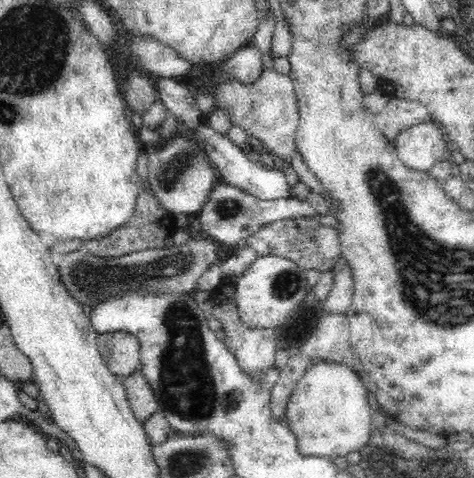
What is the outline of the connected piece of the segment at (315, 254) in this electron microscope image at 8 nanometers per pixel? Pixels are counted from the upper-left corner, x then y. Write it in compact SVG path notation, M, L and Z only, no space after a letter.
M296 216L296 218L288 218L288 220L278 220L274 224L268 224L268 226L256 230L246 242L260 256L274 254L274 256L280 256L280 258L288 258L296 266L304 268L306 272L312 270L312 268L320 270L320 274L332 272L332 268L342 258L342 248L340 248L340 242L338 242L336 228L334 226L316 224L316 218L304 218L304 216Z

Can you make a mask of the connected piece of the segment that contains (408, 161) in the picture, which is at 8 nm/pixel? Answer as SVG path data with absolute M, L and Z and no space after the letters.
M424 122L412 126L392 140L398 152L398 160L410 172L430 172L436 162L450 158L444 130L436 122Z

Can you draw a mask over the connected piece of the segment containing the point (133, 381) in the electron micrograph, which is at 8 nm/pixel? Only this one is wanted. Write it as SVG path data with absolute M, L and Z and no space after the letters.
M140 370L134 372L128 378L122 378L122 382L124 382L124 388L126 388L126 398L128 398L130 410L134 412L136 420L144 426L150 420L150 416L160 412L158 402L154 398L154 392L148 386L148 382L144 380Z

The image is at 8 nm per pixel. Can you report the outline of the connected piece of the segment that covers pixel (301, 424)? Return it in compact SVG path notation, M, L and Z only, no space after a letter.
M330 362L310 366L296 384L286 406L288 430L296 438L298 452L302 456L336 460L338 456L344 458L350 452L366 448L374 432L368 394L368 386L364 386L362 380L346 366L334 366Z

